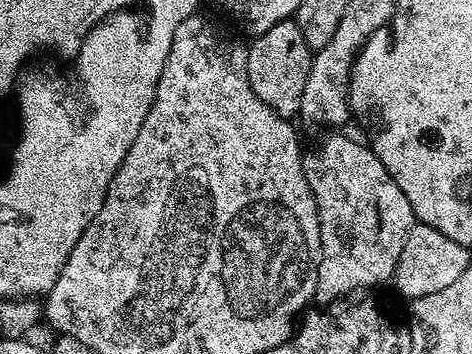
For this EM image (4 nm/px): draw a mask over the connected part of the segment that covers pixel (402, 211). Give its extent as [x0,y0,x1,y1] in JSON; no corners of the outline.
[302,131,414,299]

